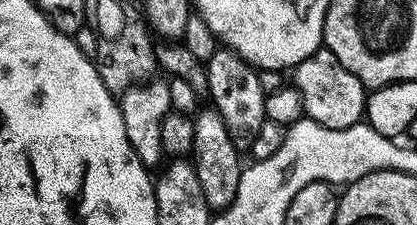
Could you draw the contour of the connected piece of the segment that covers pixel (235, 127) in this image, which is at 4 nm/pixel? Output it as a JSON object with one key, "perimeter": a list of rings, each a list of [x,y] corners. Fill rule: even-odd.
{"perimeter":[[[220,48],[216,52],[216,56],[212,56],[212,60],[204,63],[206,67],[206,75],[208,76],[208,98],[211,98],[213,109],[224,120],[224,124],[228,128],[228,136],[232,138],[232,144],[236,146],[240,152],[248,152],[252,148],[252,140],[256,140],[256,135],[260,133],[260,124],[267,122],[265,116],[265,100],[267,95],[260,88],[260,80],[258,79],[258,70],[253,66],[249,66],[238,53],[234,50]]]}

